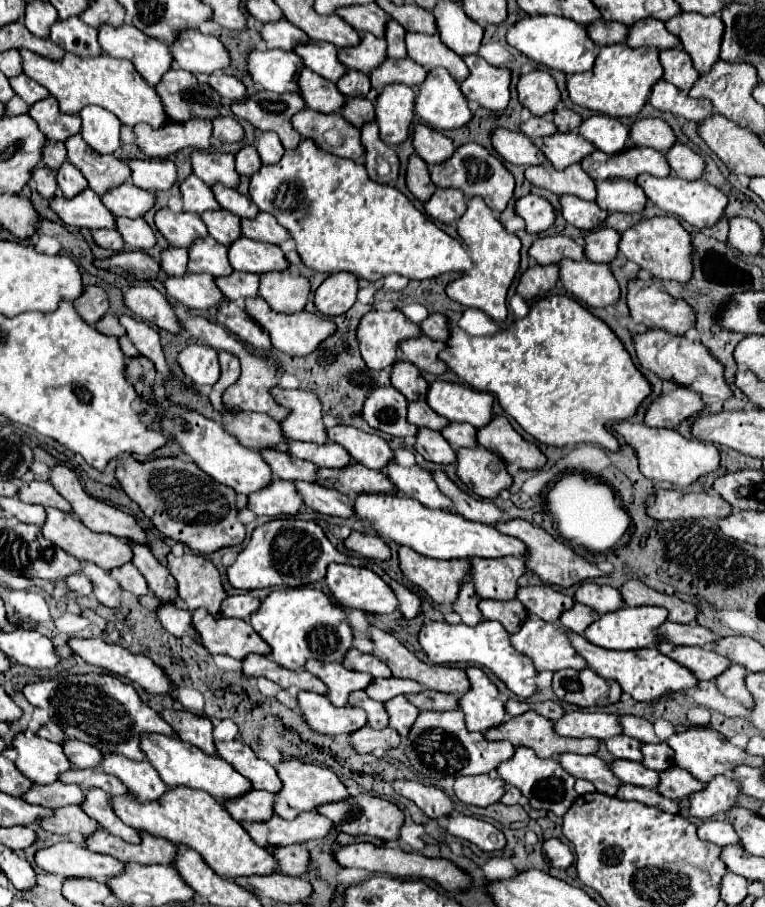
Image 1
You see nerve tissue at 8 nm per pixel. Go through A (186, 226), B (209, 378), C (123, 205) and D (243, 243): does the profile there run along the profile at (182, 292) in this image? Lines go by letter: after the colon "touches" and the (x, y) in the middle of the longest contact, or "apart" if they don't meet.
A: apart
B: apart
C: apart
D: apart

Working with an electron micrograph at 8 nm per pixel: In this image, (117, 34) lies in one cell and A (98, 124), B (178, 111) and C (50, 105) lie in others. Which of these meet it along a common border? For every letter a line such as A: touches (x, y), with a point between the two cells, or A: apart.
A: apart
B: touches (162, 76)
C: apart

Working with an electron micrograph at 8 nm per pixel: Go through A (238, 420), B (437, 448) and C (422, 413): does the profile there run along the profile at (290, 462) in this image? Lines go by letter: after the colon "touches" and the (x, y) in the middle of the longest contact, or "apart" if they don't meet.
A: touches (275, 450)
B: apart
C: apart

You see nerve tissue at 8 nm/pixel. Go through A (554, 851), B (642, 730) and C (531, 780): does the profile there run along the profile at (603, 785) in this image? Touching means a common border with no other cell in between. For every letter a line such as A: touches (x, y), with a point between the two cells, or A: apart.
A: apart
B: apart
C: touches (565, 769)

